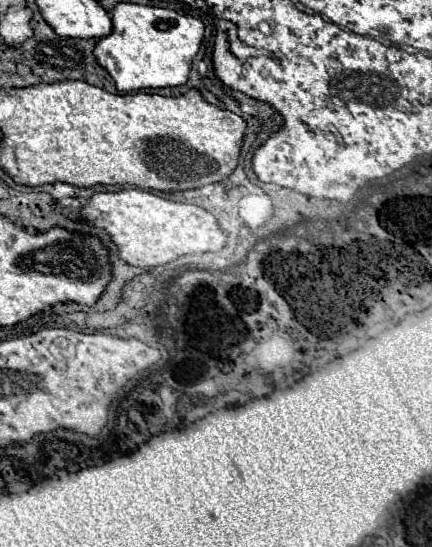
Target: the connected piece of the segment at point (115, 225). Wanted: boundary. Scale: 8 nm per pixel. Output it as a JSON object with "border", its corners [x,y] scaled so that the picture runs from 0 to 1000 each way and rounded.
{"border":[[[317,344],[220,351],[201,373],[188,377],[183,399],[201,402],[220,417],[238,417],[271,450],[275,472],[303,486],[326,490],[373,486],[424,464],[502,461],[521,446],[521,428],[507,420],[498,395],[479,384],[451,373],[396,369]]]}

